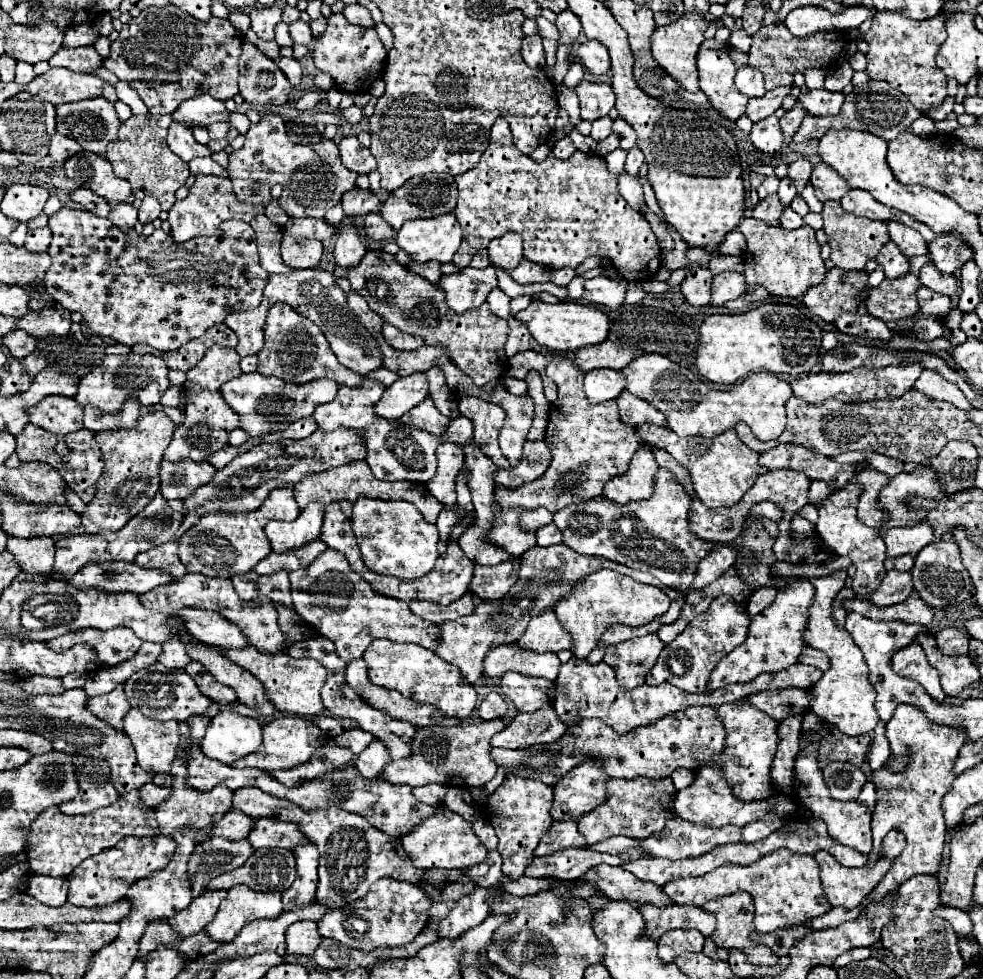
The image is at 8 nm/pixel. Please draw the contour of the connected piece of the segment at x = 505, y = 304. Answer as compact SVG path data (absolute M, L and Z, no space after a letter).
M501 289L491 291L486 301L495 315L503 317L503 319L507 319L507 317L509 317L509 301L511 301L511 299L509 299Z

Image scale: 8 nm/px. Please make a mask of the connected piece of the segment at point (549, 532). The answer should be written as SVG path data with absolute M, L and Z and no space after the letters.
M555 523L543 525L537 529L537 545L541 547L549 547L549 545L559 545L561 543L561 535L559 529L555 527Z

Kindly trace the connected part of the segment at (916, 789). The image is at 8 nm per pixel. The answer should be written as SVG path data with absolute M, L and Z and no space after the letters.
M897 707L893 719L887 723L887 739L891 743L893 755L909 755L911 761L907 765L907 771L903 775L891 775L889 771L875 771L871 775L876 788L876 804L871 820L873 838L873 851L868 855L868 867L873 867L879 860L879 849L885 835L892 829L901 831L907 839L905 849L901 855L893 861L887 875L879 881L879 885L871 891L871 895L855 909L847 907L831 907L827 913L813 917L805 923L811 931L831 929L845 921L853 921L859 915L865 913L865 909L871 903L881 903L887 895L895 893L901 883L911 879L913 875L937 875L941 859L943 859L943 845L947 835L947 825L941 811L941 799L949 791L953 779L957 777L953 773L953 765L957 761L959 749L963 747L965 739L959 735L959 731L951 731L951 727L935 727L935 723L927 723L927 717L921 711L915 711L915 707Z

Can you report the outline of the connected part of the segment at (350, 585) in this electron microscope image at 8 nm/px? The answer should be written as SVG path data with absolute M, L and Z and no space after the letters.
M327 549L311 567L291 573L291 593L295 611L311 625L319 629L321 635L329 637L337 645L337 655L343 661L353 661L363 657L363 651L375 639L389 639L395 643L415 643L425 649L435 649L441 631L439 625L427 623L411 613L407 603L379 595L371 591L369 583L363 581L355 571L351 571L347 559L339 551Z

